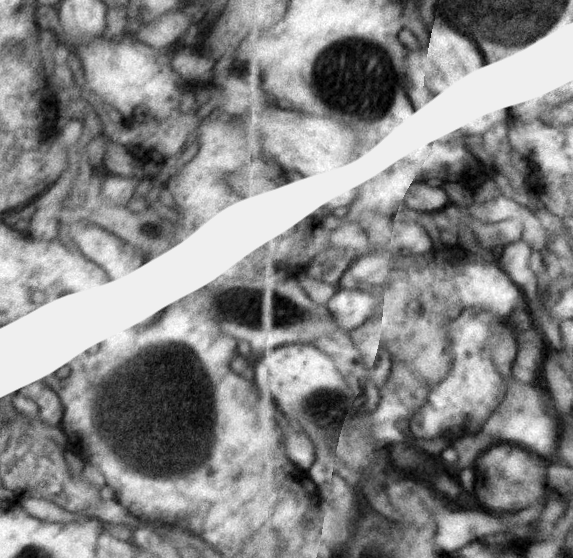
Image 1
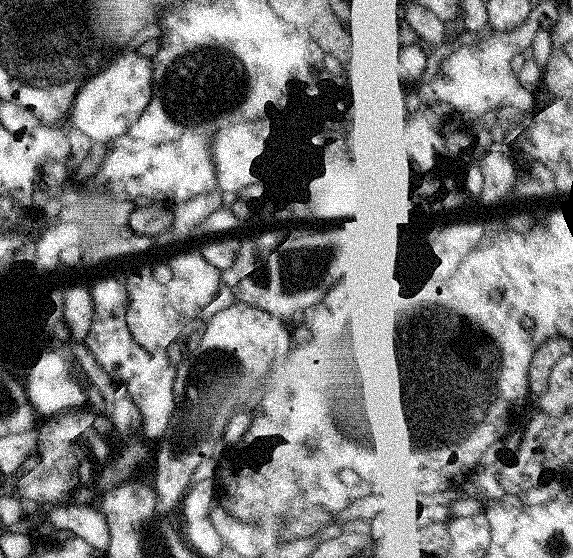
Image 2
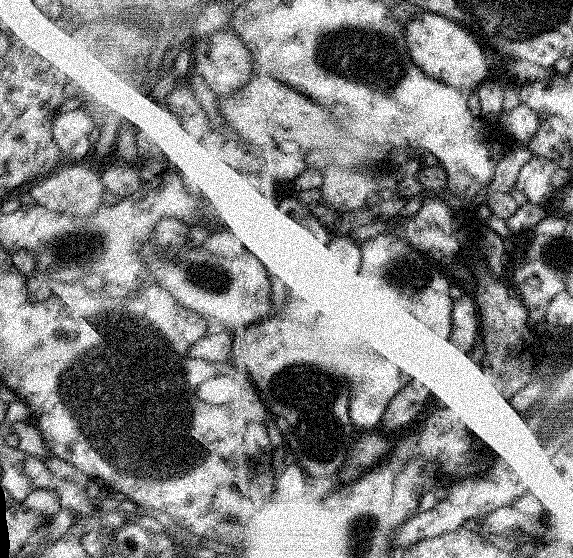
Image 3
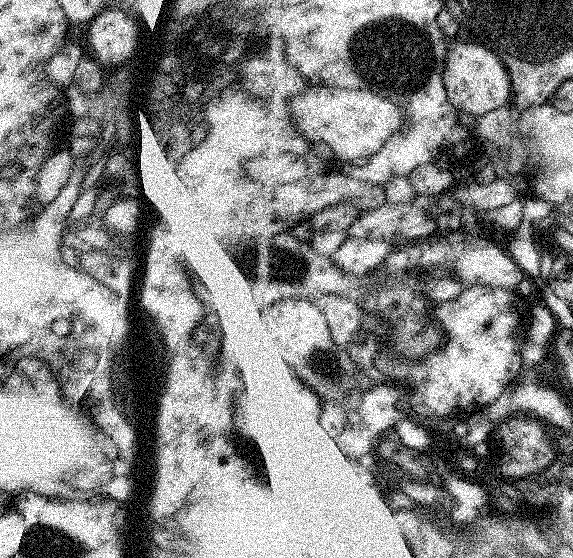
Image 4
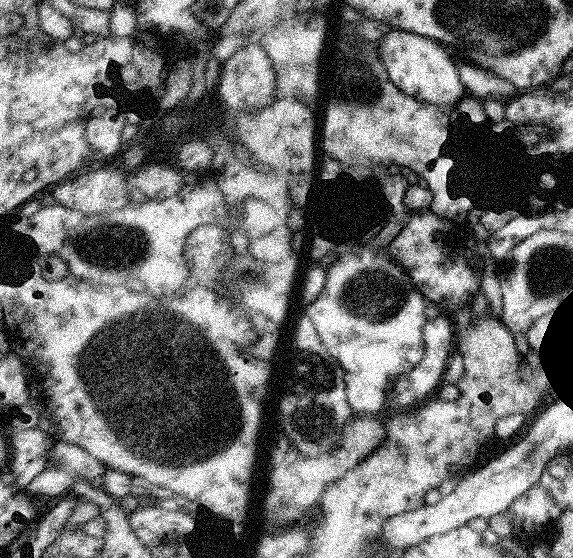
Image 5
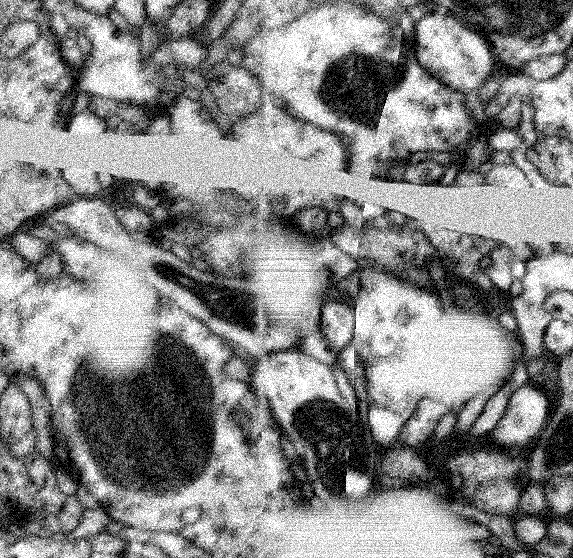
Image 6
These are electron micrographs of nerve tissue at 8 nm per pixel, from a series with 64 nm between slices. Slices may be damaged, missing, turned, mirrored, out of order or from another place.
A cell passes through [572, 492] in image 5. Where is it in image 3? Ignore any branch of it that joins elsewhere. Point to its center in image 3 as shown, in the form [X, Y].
[572, 462]

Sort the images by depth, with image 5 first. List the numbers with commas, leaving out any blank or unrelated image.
5, 3, 6, 2, 1, 4

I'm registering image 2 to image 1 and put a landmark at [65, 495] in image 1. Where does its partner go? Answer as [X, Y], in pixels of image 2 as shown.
[521, 476]

